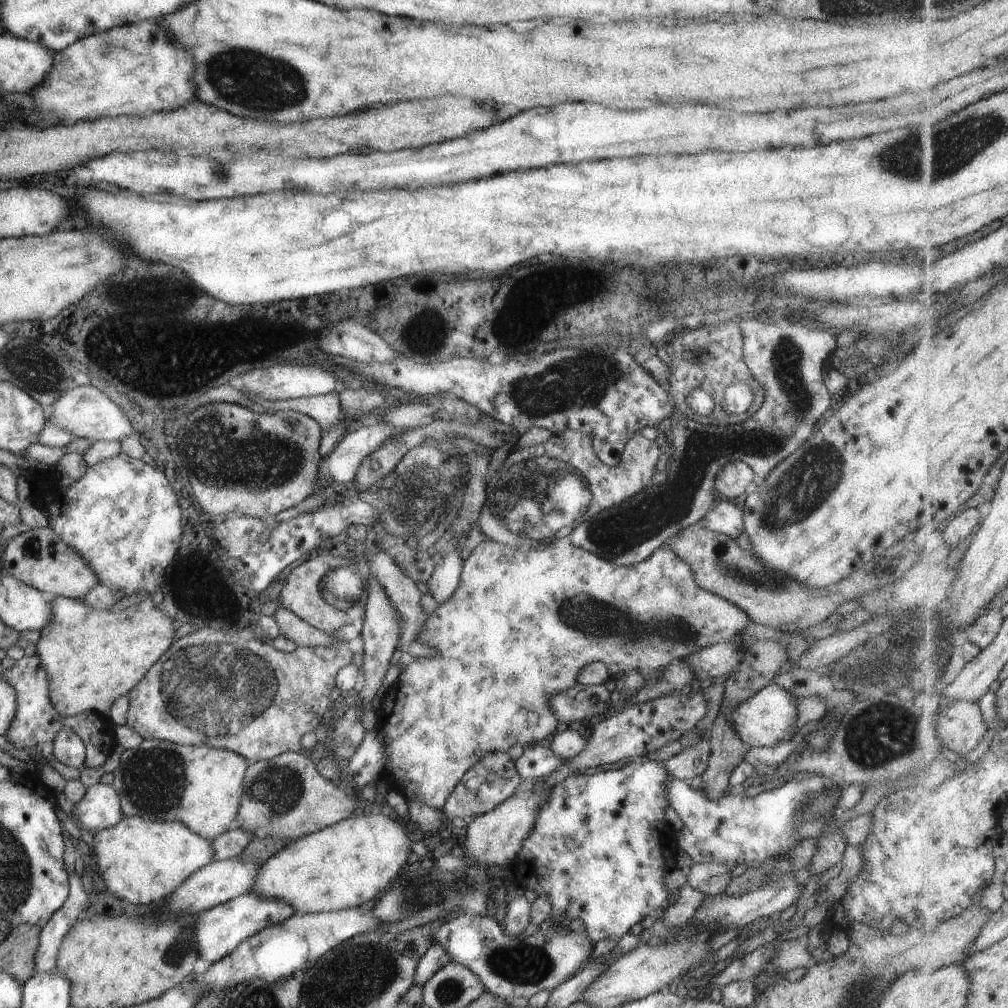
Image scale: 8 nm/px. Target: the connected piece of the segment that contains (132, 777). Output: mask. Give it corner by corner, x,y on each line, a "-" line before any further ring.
143,739
137,747
121,752
119,762
112,771
111,786
119,796
119,806
125,817
137,816
143,820
181,822
197,836
210,841
235,826
235,814
239,808
239,800
243,796
241,782
247,766
248,762
245,758
225,749
203,745
177,745
159,739

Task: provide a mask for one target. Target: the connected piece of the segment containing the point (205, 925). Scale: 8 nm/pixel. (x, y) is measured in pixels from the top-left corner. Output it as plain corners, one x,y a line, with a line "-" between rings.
251,893
240,894
231,900
199,913
195,918
195,924
193,924
195,950
197,950
199,966
217,962
223,956
227,956
233,948
236,948
241,940
249,938
253,933
265,928
265,926
277,924
289,918
293,913
293,908
289,904
281,902
281,900
255,896
255,894

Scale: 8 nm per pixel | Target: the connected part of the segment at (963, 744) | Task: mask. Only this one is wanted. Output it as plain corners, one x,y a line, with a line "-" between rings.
963,701
937,712
937,729
948,751
948,764
952,760
966,760
967,755
981,744
988,725
978,704

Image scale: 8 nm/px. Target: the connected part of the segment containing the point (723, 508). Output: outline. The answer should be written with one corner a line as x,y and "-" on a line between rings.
717,500
711,510
698,520
697,525
735,539
743,533
742,509
737,507
736,501

